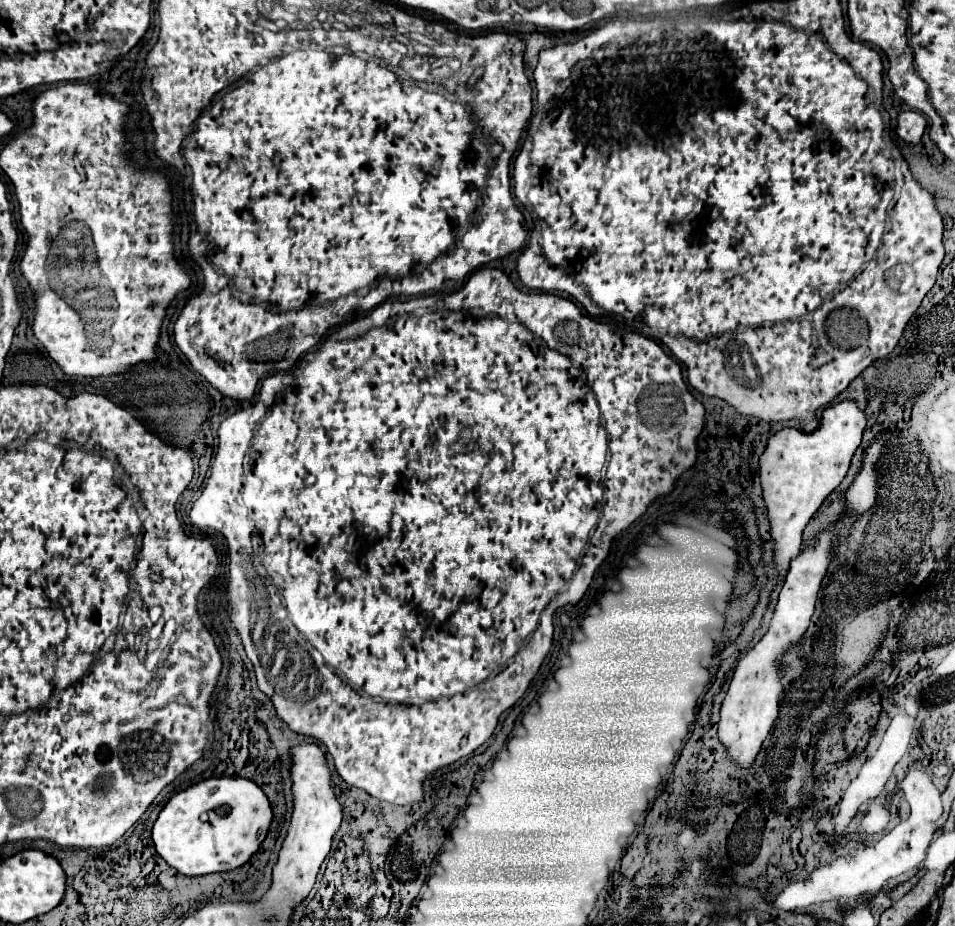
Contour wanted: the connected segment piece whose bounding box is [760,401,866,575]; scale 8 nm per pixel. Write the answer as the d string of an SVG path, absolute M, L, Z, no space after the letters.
M840 401L824 409L820 427L814 433L800 429L782 429L768 439L766 451L760 457L762 495L768 509L774 541L774 569L786 575L792 557L802 549L802 531L818 511L822 501L842 483L850 469L850 461L860 447L866 429L866 415L854 401Z

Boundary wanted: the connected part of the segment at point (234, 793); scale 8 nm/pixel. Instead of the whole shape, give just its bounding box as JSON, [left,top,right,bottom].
[152,777,272,877]

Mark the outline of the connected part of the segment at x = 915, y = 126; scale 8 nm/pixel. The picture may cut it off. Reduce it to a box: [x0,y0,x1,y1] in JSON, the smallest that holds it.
[898,111,928,145]

